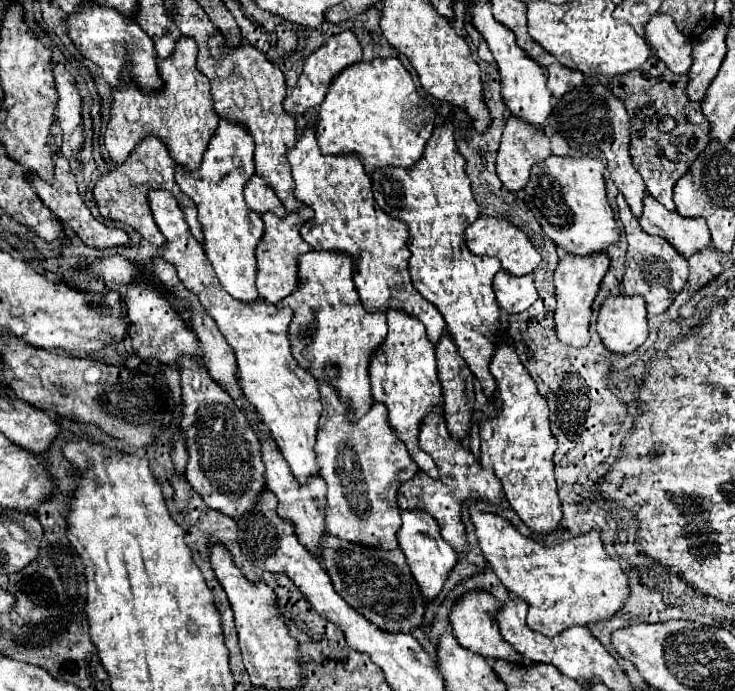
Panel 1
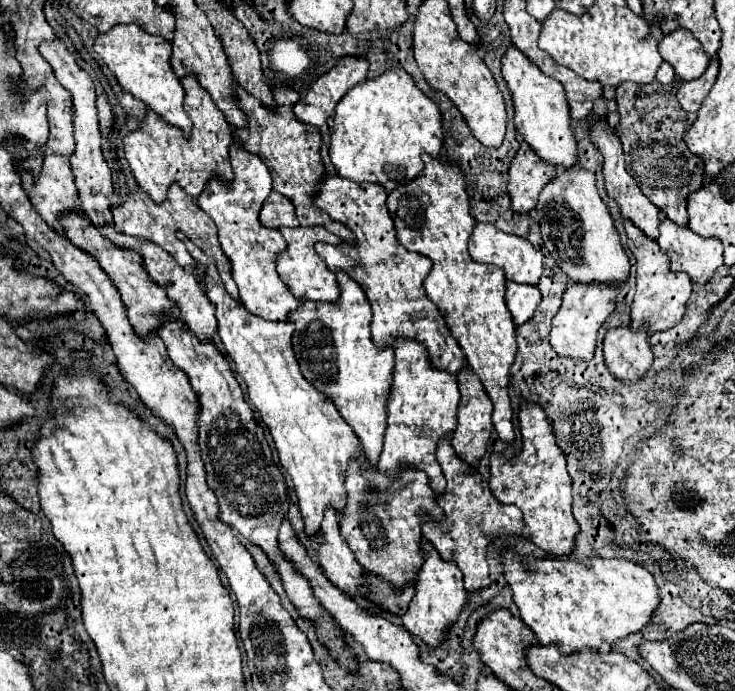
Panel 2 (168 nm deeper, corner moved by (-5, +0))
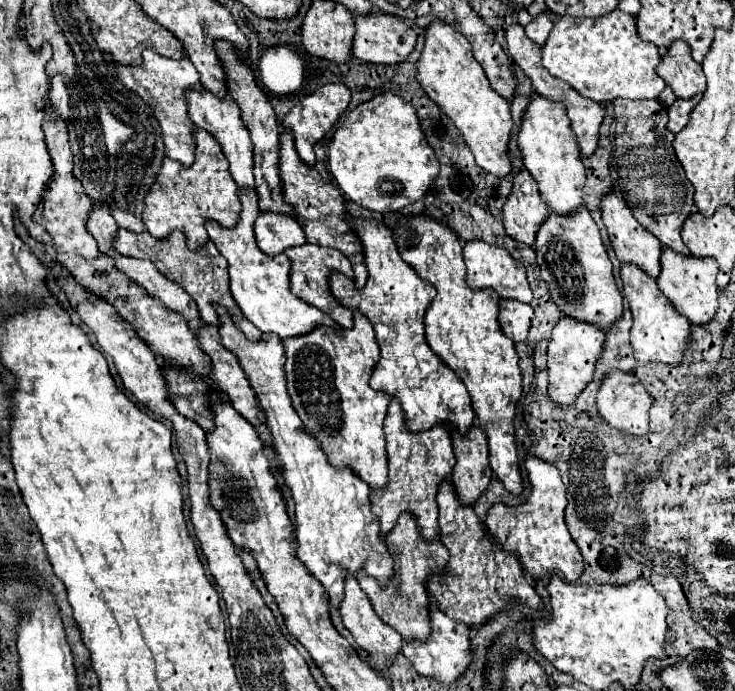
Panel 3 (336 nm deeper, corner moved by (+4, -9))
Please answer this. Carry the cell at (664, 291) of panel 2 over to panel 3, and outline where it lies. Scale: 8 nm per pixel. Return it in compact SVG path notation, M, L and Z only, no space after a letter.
M636 265L622 267L622 285L634 317L630 343L632 343L636 361L644 365L664 363L668 367L678 367L684 361L684 353L688 351L688 345L690 345L690 323L686 321L686 317L678 317L678 313L670 309L670 301L666 301L664 293L658 289L656 279L646 277L646 273L642 273Z

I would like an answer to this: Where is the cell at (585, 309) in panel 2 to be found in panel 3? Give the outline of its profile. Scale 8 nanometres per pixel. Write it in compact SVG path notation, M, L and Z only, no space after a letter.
M562 317L552 331L552 339L548 343L548 373L550 385L548 395L558 407L568 407L576 401L576 397L584 391L584 387L594 379L596 361L602 357L604 349L604 333L594 329L592 325L584 325L570 317Z

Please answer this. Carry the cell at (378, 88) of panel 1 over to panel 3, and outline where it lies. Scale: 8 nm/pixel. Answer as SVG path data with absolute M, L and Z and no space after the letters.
M392 93L376 95L374 99L366 101L366 105L360 105L358 109L346 115L342 127L338 127L334 131L334 137L330 139L328 167L340 191L350 201L362 205L364 209L378 211L378 213L396 213L404 205L422 199L432 187L436 175L440 173L440 163L432 147L424 139L414 107L400 97L394 97Z

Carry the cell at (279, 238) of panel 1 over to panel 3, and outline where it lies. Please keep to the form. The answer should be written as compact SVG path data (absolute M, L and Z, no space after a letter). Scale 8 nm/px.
M300 245L300 247L292 247L292 249L286 249L286 255L288 259L292 261L292 273L290 273L290 289L296 297L300 297L302 301L318 307L320 311L328 313L340 327L346 327L346 329L352 329L354 327L354 321L352 321L352 313L350 309L338 305L338 301L334 301L334 295L330 291L330 275L334 271L354 279L354 273L352 273L352 267L350 267L350 261L338 251L338 249L330 249L330 247L318 247L318 245Z

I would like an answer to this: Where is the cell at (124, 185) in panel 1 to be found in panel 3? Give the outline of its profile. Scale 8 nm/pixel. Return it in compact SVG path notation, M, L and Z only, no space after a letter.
M118 229L118 235L114 239L114 247L116 247L118 253L122 253L126 257L138 257L138 259L152 261L162 275L176 281L194 299L198 315L206 325L212 325L216 329L220 327L220 319L218 319L218 313L216 313L214 305L222 305L230 313L234 325L246 335L246 339L250 339L250 341L260 341L262 339L260 329L256 329L254 325L250 325L242 317L242 311L238 309L234 297L230 295L230 289L228 289L228 263L218 253L218 249L212 245L212 241L208 241L204 247L200 247L200 251L190 251L190 249L186 249L186 241L184 241L182 233L172 233L168 239L154 239L154 237L150 237L148 231L138 235L138 233L132 233L128 229Z

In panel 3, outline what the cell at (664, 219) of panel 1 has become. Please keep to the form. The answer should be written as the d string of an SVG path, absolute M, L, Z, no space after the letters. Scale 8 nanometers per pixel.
M672 249L662 251L662 273L658 277L660 291L668 297L672 307L684 315L692 325L708 325L718 311L718 289L716 289L718 263L714 259L678 257Z

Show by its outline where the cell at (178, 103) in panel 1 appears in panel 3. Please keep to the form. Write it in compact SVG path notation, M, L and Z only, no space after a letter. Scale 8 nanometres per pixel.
M196 127L196 161L192 167L184 167L178 161L164 157L164 167L160 167L160 175L156 185L146 197L144 223L148 233L156 239L170 237L172 231L182 231L186 237L188 249L198 251L208 243L208 233L204 223L216 221L222 227L232 229L240 221L242 203L238 197L238 187L234 187L234 179L228 171L228 161L214 137L210 133Z

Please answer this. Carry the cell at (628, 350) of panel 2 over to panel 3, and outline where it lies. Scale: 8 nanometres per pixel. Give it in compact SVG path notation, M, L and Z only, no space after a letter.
M610 371L608 377L602 381L596 407L602 415L602 419L612 427L618 429L620 433L626 435L636 435L636 437L646 437L650 433L650 419L648 419L648 409L652 401L650 395L646 393L644 385L634 377L634 373L622 373L622 371Z

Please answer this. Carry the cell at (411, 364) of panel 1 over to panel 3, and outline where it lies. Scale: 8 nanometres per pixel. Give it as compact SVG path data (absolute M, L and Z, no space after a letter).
M390 401L388 415L384 421L384 433L386 433L386 451L388 451L388 487L382 491L372 491L372 513L378 517L380 523L380 535L386 539L386 535L394 529L398 523L400 513L410 513L418 521L418 531L426 541L440 539L438 529L438 505L436 505L436 493L442 481L450 479L452 469L456 465L454 453L452 453L452 439L444 425L436 425L430 431L422 433L410 433L406 425L402 423L402 411L396 401Z

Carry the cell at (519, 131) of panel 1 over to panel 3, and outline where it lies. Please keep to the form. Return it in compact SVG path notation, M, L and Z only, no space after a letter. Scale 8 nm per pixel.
M528 171L516 173L512 193L502 211L502 221L508 237L534 247L536 233L546 221L548 213L550 209L546 209L534 177L530 177Z

